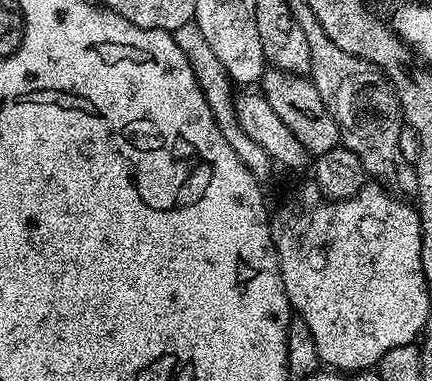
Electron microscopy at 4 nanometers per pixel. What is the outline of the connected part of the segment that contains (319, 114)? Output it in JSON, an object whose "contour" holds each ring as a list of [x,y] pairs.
{"contour":[[[274,67],[264,68],[263,80],[261,82],[263,98],[277,111],[277,117],[301,139],[301,147],[305,147],[308,154],[320,155],[330,149],[340,148],[341,134],[339,125],[329,115],[329,107],[317,95],[317,87],[311,82],[310,76],[301,73],[285,73]]]}

